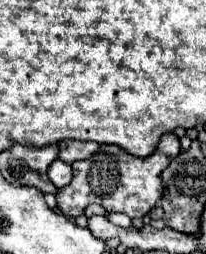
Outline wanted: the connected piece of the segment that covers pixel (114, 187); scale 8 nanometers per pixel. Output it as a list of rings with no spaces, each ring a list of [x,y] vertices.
[[[164,134],[162,140],[160,140],[160,144],[158,144],[158,148],[156,148],[156,152],[154,152],[152,156],[148,156],[148,158],[136,158],[136,156],[128,154],[126,150],[122,150],[122,148],[118,148],[118,146],[104,144],[104,146],[100,146],[90,158],[78,160],[78,162],[72,164],[74,178],[72,178],[70,186],[66,186],[66,188],[62,188],[62,190],[58,192],[58,196],[56,196],[56,200],[58,200],[58,210],[60,210],[62,214],[74,218],[74,216],[84,214],[84,208],[86,208],[88,204],[96,202],[96,204],[102,204],[108,212],[124,212],[124,214],[128,214],[130,218],[144,218],[144,216],[160,202],[162,190],[164,190],[160,174],[166,170],[168,162],[172,162],[178,154],[180,154],[180,140],[178,140],[174,134]]]

